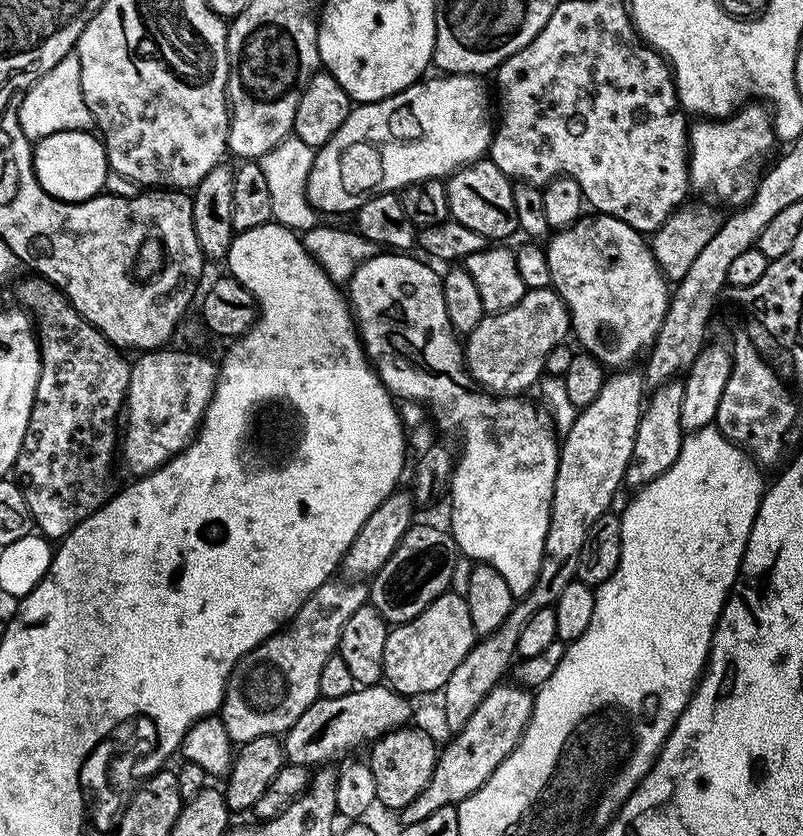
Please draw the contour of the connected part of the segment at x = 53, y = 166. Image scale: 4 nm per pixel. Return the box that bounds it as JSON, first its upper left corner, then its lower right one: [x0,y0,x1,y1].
[32,130,110,204]

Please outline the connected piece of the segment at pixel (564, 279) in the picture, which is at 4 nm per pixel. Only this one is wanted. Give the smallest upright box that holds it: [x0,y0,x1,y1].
[546,214,670,370]

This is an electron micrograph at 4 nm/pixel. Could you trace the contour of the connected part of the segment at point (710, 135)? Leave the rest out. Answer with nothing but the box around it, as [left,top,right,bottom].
[688,102,776,206]

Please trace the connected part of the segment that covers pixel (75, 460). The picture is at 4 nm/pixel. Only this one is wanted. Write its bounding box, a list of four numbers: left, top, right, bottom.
[16,274,133,538]

